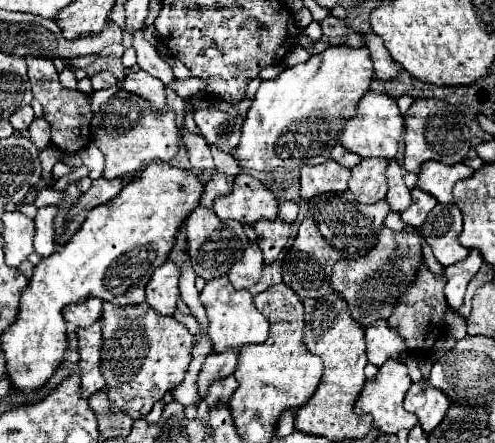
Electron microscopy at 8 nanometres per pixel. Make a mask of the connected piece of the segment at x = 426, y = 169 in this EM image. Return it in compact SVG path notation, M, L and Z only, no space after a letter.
M427 161L425 165L421 165L417 187L433 195L441 203L453 203L453 185L471 175L473 169L465 163L447 165L439 161Z

